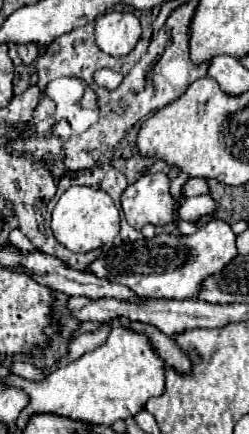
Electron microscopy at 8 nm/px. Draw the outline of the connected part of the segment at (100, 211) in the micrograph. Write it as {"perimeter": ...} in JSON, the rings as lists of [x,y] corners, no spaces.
{"perimeter":[[[71,186],[53,208],[51,230],[57,242],[61,242],[71,252],[91,252],[113,242],[113,238],[119,234],[119,222],[121,222],[119,210],[107,192],[103,192],[101,188],[93,190]]]}

